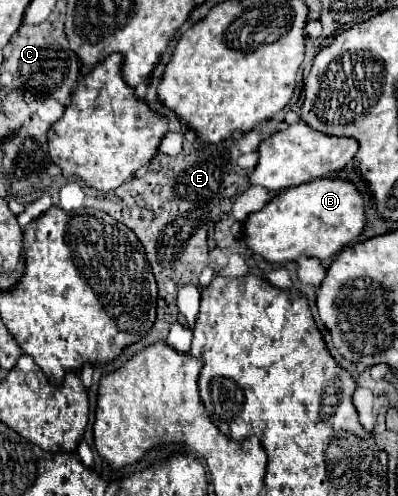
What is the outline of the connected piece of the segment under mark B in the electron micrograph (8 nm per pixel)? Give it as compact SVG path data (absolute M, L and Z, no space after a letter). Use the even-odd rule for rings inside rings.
M317 179L277 193L261 211L243 223L245 247L269 263L287 263L303 255L329 259L353 243L365 227L363 197L357 187L341 179Z

